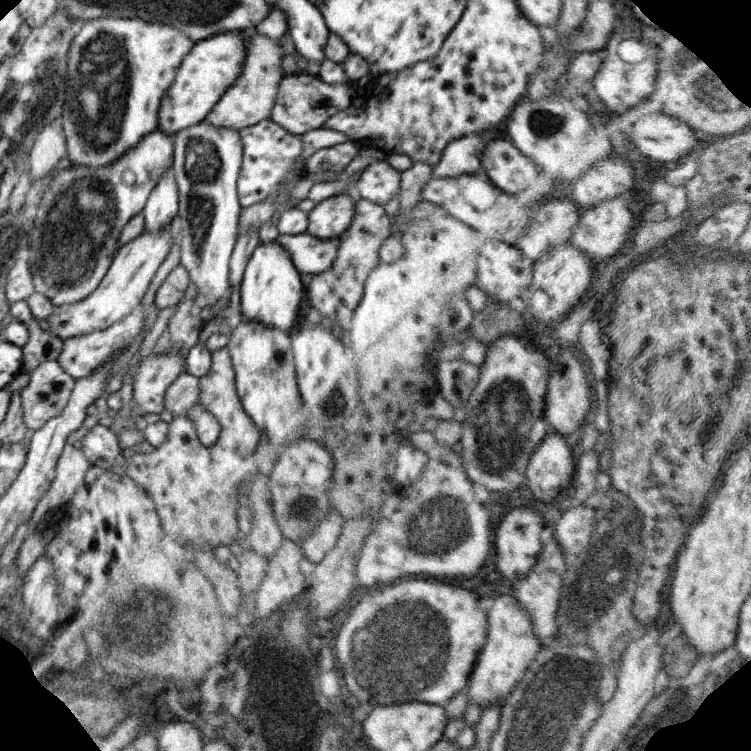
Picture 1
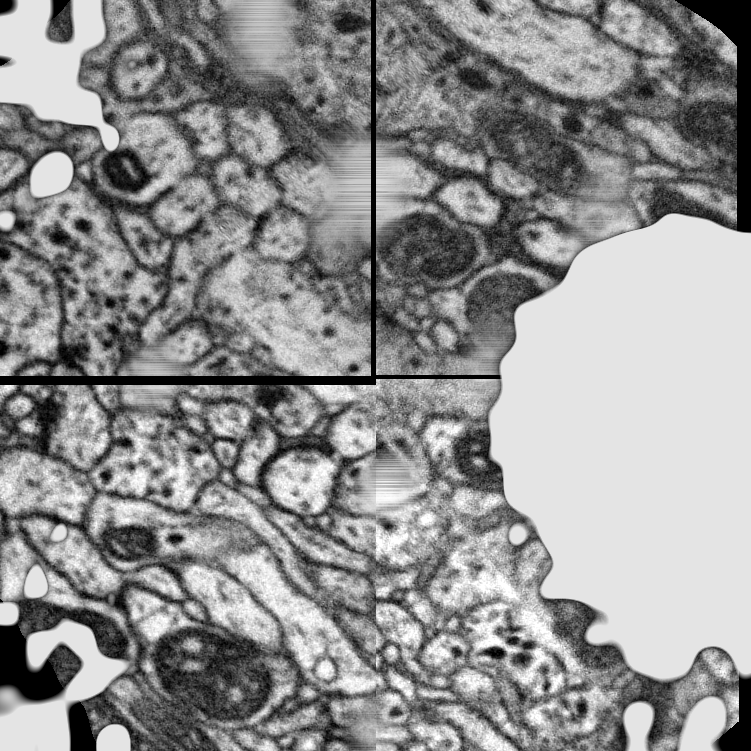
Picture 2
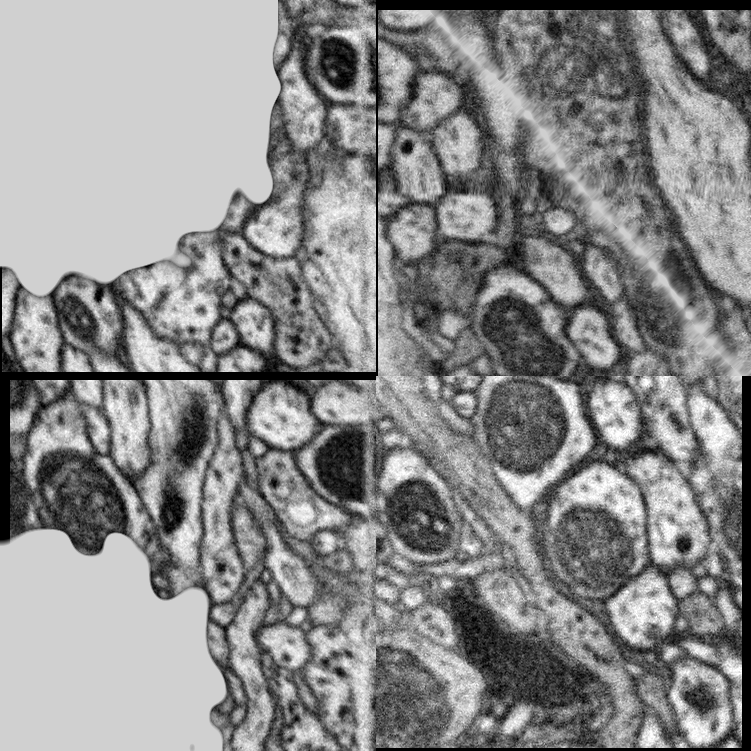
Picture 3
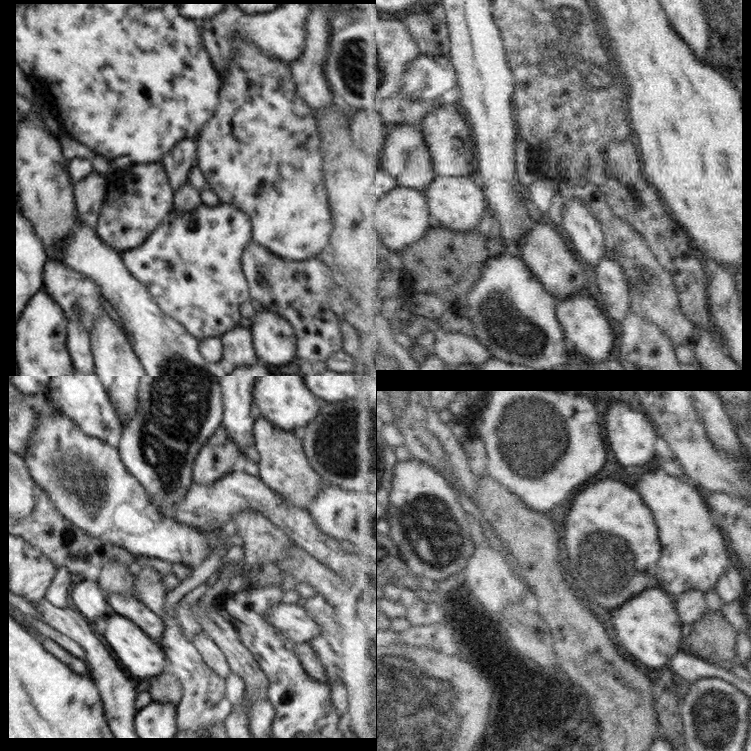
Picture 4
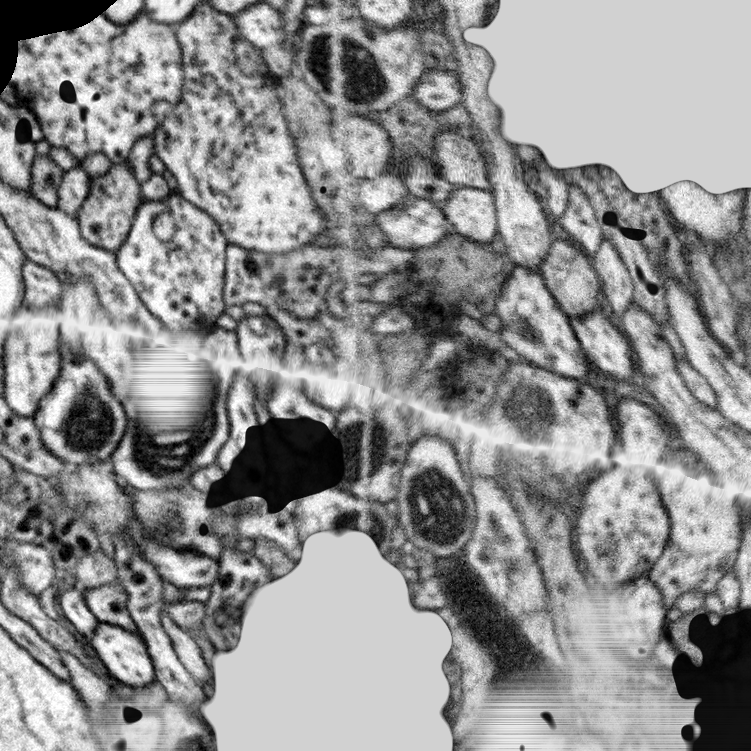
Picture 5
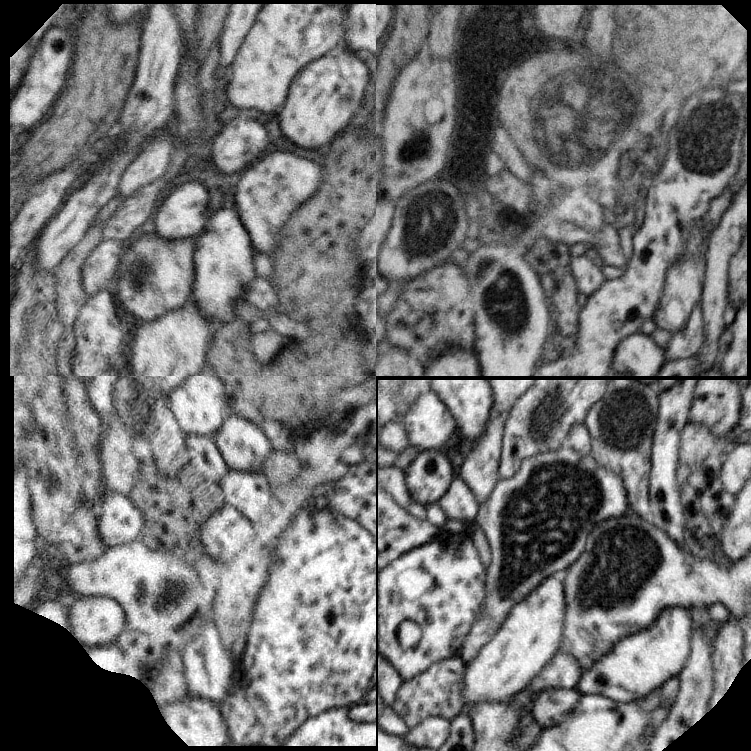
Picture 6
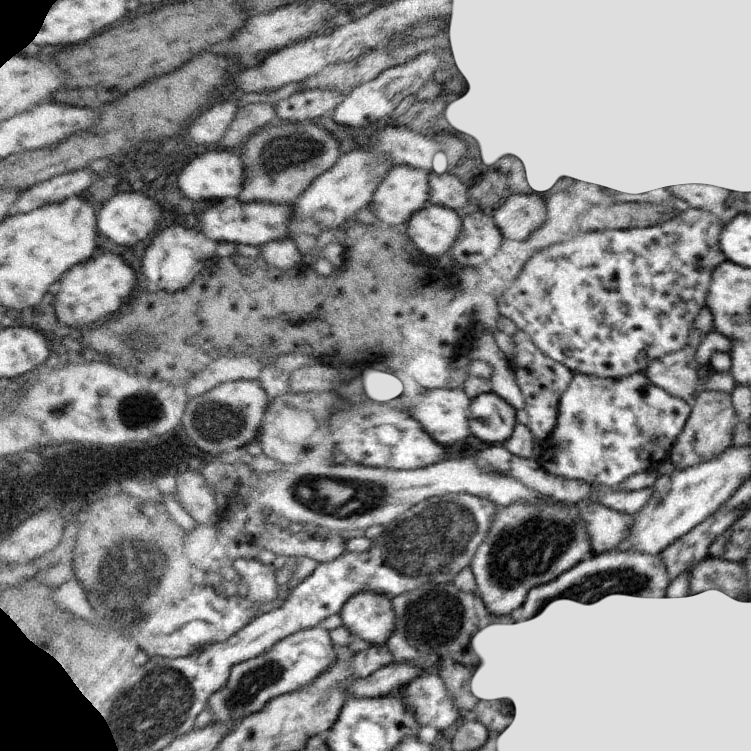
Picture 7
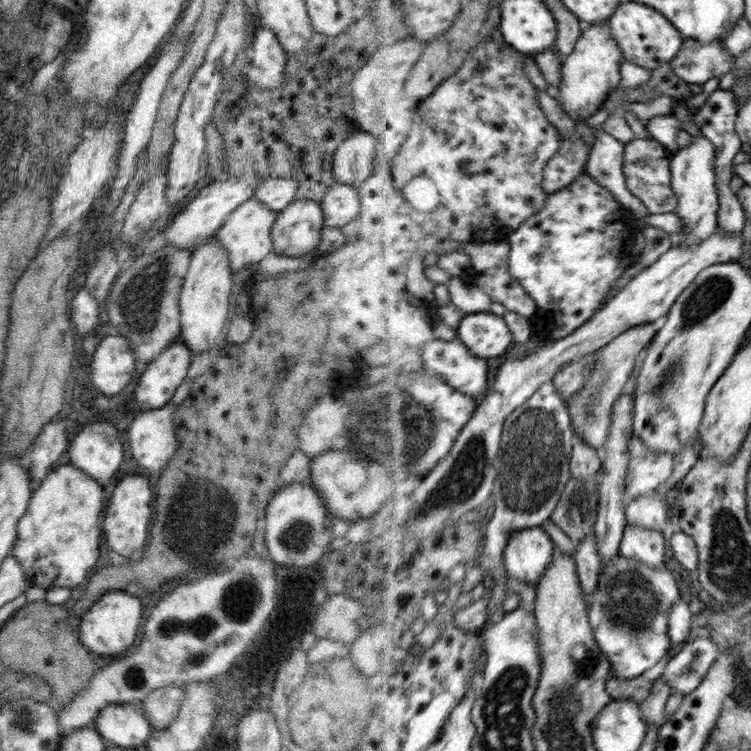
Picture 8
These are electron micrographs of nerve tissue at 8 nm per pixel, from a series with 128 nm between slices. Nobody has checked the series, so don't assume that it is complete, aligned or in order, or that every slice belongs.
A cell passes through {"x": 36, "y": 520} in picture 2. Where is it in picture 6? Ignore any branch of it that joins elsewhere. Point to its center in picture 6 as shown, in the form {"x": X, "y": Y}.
{"x": 641, "y": 663}

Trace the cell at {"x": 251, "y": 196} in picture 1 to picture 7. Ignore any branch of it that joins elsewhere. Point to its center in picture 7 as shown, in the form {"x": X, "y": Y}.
{"x": 606, "y": 427}

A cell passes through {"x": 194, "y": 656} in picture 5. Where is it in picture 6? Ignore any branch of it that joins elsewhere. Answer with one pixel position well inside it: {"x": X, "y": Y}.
{"x": 684, "y": 342}

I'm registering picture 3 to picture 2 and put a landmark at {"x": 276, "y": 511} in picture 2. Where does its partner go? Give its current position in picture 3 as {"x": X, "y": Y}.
{"x": 232, "y": 417}

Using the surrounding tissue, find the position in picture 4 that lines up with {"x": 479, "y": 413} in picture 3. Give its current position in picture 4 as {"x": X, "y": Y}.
{"x": 485, "y": 427}

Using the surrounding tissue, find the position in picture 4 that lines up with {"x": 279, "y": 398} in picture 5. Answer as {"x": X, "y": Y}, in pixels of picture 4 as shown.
{"x": 273, "y": 383}

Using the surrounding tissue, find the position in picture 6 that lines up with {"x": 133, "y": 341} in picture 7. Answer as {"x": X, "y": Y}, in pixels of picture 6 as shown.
{"x": 366, "y": 135}

